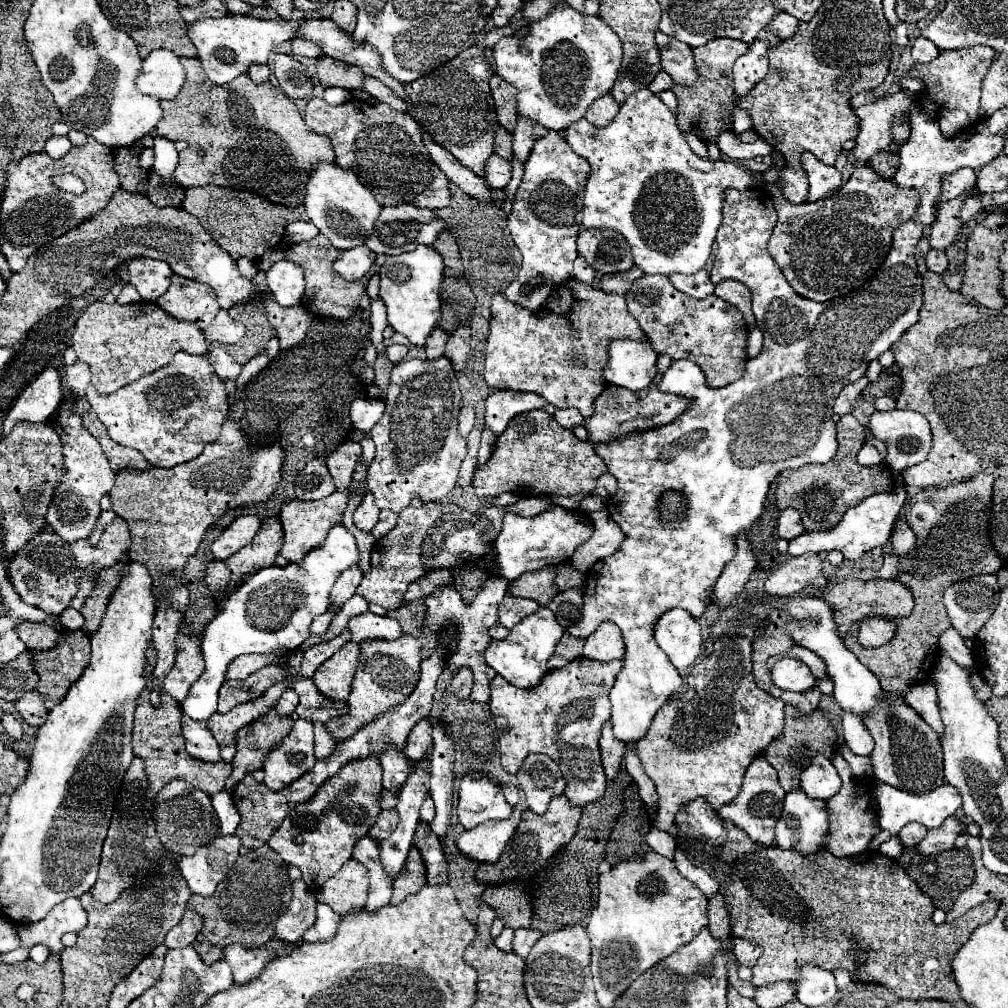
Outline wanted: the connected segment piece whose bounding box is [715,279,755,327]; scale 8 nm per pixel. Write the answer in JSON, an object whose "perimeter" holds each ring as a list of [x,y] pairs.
{"perimeter":[[[735,279],[721,281],[715,289],[715,295],[721,297],[723,301],[735,305],[743,313],[747,325],[755,327],[755,317],[753,317],[753,311],[751,311],[751,293],[741,281],[735,281]]]}

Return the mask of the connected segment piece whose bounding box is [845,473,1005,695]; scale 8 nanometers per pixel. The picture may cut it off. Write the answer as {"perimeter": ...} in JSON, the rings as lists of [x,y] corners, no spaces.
{"perimeter":[[[979,473],[969,481],[947,485],[941,489],[923,489],[915,493],[905,509],[905,521],[915,533],[915,547],[899,557],[899,575],[895,581],[903,583],[915,601],[913,613],[909,617],[899,617],[897,635],[883,647],[865,649],[859,645],[857,631],[853,625],[845,637],[845,645],[855,657],[879,679],[881,687],[903,695],[911,685],[929,679],[933,671],[933,661],[939,657],[937,641],[939,635],[949,629],[951,621],[943,605],[943,593],[949,585],[975,577],[981,573],[997,573],[1003,567],[1003,559],[995,551],[987,523],[991,513],[991,491],[993,475]]]}

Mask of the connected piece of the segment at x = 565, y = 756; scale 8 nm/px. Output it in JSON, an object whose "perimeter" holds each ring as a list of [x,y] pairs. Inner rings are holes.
{"perimeter":[[[579,657],[571,661],[569,665],[561,669],[549,671],[537,687],[531,689],[519,689],[509,685],[503,677],[495,677],[489,685],[491,699],[489,709],[499,733],[499,751],[501,751],[501,765],[509,773],[517,773],[521,763],[529,753],[545,753],[549,755],[561,769],[567,789],[565,795],[569,803],[583,807],[587,803],[593,803],[603,797],[605,793],[605,773],[601,769],[601,755],[597,749],[597,737],[601,735],[601,725],[611,717],[611,703],[609,703],[609,691],[615,683],[617,673],[621,671],[621,661],[593,661],[587,657]]]}

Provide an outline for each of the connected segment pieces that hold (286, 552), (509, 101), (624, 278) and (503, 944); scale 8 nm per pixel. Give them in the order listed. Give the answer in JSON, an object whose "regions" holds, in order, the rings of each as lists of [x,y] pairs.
{"regions":[[[[359,460],[355,466],[353,473],[352,488],[349,491],[335,491],[329,497],[323,497],[321,501],[299,501],[299,499],[293,499],[289,503],[285,503],[281,507],[281,513],[279,513],[279,521],[283,525],[283,533],[285,533],[285,541],[281,545],[281,555],[291,561],[291,563],[297,563],[305,557],[305,553],[317,545],[321,545],[321,541],[325,541],[329,529],[337,523],[341,523],[341,517],[343,517],[343,511],[347,507],[347,497],[349,492],[353,490],[353,487],[361,489],[361,483],[366,483],[368,476],[369,465],[365,465],[363,461]]],[[[493,75],[491,77],[491,93],[495,99],[495,109],[497,109],[497,119],[499,123],[511,133],[517,123],[517,111],[515,111],[515,93],[513,87],[507,81],[501,81],[501,77]]],[[[635,265],[629,269],[629,271],[623,271],[623,273],[609,273],[609,275],[603,275],[601,277],[601,289],[605,293],[619,293],[619,295],[625,295],[629,291],[629,287],[633,285],[635,279],[639,279],[643,273],[641,269],[637,269]]],[[[505,927],[500,933],[499,937],[494,940],[494,944],[503,949],[503,951],[513,951],[513,936],[514,930]]]]}

